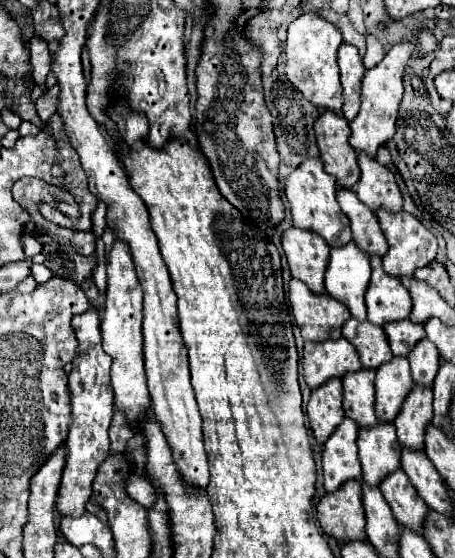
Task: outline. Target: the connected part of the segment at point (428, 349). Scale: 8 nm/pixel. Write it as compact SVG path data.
M421 339L411 353L407 355L411 363L411 377L415 383L433 385L435 373L439 369L439 353L437 347L429 339Z

